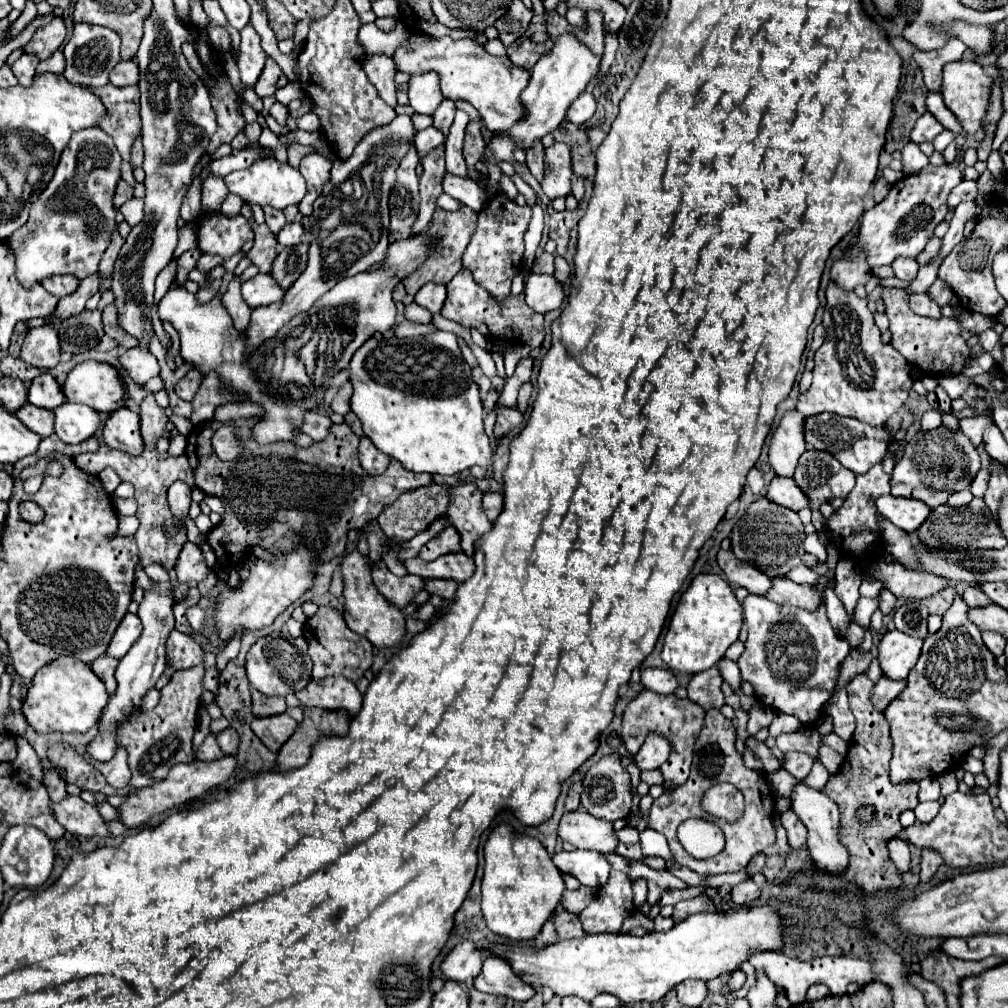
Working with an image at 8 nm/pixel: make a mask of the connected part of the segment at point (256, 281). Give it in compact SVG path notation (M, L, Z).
M256 274L252 280L242 284L242 298L254 310L258 306L268 306L284 298L284 290L276 284L272 274Z

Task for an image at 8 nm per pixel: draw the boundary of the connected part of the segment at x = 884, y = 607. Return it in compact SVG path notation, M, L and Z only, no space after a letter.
M882 590L878 600L880 600L880 610L882 610L882 614L890 614L890 612L894 610L896 598L892 596L892 592L890 592L890 590Z

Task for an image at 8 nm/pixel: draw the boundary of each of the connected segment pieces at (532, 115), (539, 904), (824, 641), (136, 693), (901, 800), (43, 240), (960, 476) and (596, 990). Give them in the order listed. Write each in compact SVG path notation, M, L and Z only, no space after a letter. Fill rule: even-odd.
M560 34L554 40L552 50L548 54L544 54L534 64L530 84L522 92L522 100L524 100L528 116L516 128L512 128L512 132L502 134L502 136L494 136L494 140L486 146L486 158L490 162L498 162L498 160L512 162L514 160L514 156L512 156L514 146L526 150L536 138L554 132L558 128L558 124L564 120L570 104L586 90L590 80L598 76L600 60L602 60L602 56L596 56L574 34Z
M502 824L492 830L484 846L486 866L482 880L482 916L492 934L512 942L534 940L544 922L560 904L564 880L546 848L530 836L518 836L510 826Z
M750 594L742 606L748 626L746 650L738 660L742 682L752 684L760 704L792 714L804 726L814 724L822 716L822 706L834 694L840 664L850 654L850 644L832 630L826 608L808 612L788 604L780 606L754 594Z
M150 564L144 568L144 572L148 574L152 586L148 590L144 590L144 600L140 602L140 608L138 608L138 618L142 620L144 624L144 630L142 630L142 636L140 640L128 650L128 654L124 658L120 658L120 664L118 664L118 670L116 670L116 680L118 680L118 690L116 694L110 696L104 712L102 712L102 718L98 722L100 726L100 732L96 736L94 742L90 742L88 746L88 752L90 756L94 756L96 760L100 762L106 762L114 756L118 744L116 744L116 728L126 720L126 716L140 708L140 702L142 702L142 696L154 688L156 680L162 676L164 672L164 652L166 652L166 638L168 634L172 632L174 628L174 614L172 614L172 606L174 606L174 584L170 580L170 574L166 572L166 568L162 564Z
M858 674L848 684L848 696L850 696L850 710L856 716L856 730L850 740L848 754L844 758L844 766L838 774L832 774L826 788L822 790L828 798L836 800L840 808L840 842L850 852L850 866L848 872L844 872L844 878L858 884L868 896L874 896L878 892L890 892L902 884L900 872L890 860L888 854L888 840L896 836L902 826L898 822L900 814L904 810L912 810L918 804L918 784L906 782L906 784L890 784L888 778L888 764L892 756L892 740L890 740L890 728L884 718L884 714L876 712L870 702L870 692L874 684L864 676ZM864 804L876 806L876 816L870 824L856 822L856 810Z
M98 126L72 134L60 156L54 178L32 206L28 224L18 228L8 240L8 246L16 252L16 276L20 284L32 286L56 274L86 278L98 270L110 232L116 228L112 198L120 180L120 162L122 158L112 138Z
M940 426L936 430L916 432L916 436L908 440L902 460L896 462L894 466L890 478L892 496L916 498L928 504L930 508L936 508L940 504L946 504L950 494L966 490L974 480L978 468L980 468L980 454L960 428L948 430L946 426Z
M752 904L748 908L732 908L728 912L704 912L692 914L686 920L674 924L666 932L646 932L644 936L630 934L588 934L580 940L560 940L546 948L502 948L492 950L492 954L504 956L514 972L524 978L534 988L550 986L558 996L580 996L582 1000L592 1000L594 996L606 992L618 996L622 1002L658 1002L672 990L676 984L684 980L704 980L710 982L726 972L740 968L754 952L760 950L782 950L784 946L798 946L804 942L804 926L782 922L780 914L762 904Z

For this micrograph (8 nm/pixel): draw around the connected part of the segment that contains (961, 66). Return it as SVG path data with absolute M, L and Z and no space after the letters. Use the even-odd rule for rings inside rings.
M966 58L966 60L950 62L950 64L944 66L944 80L942 80L940 94L946 102L946 106L960 120L966 134L974 134L976 130L980 130L980 120L986 114L990 92L992 92L992 78L984 74L984 68L978 62L972 62L972 60Z

